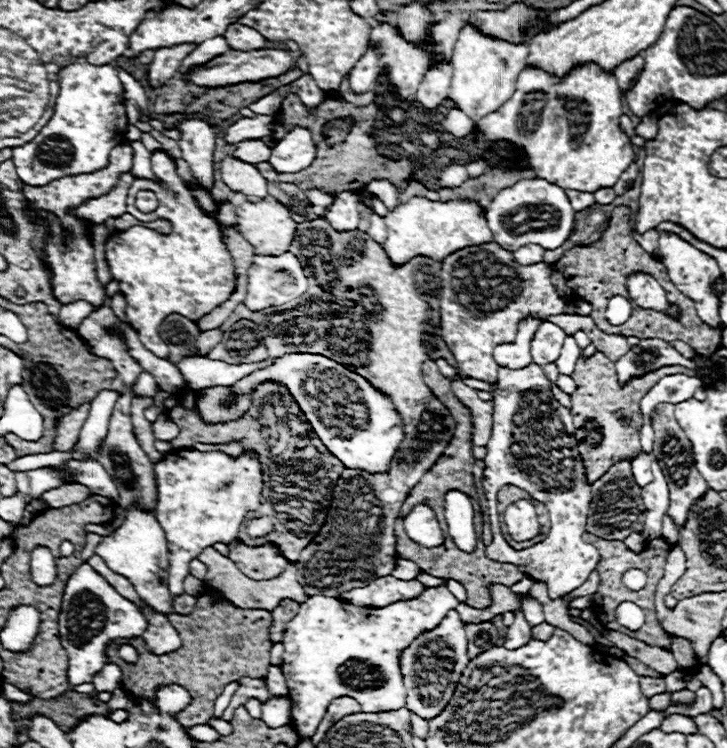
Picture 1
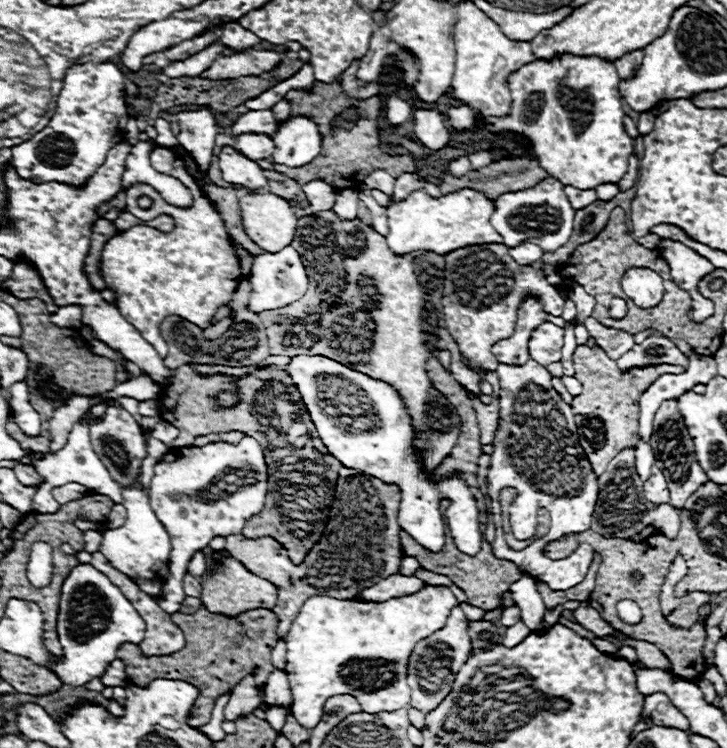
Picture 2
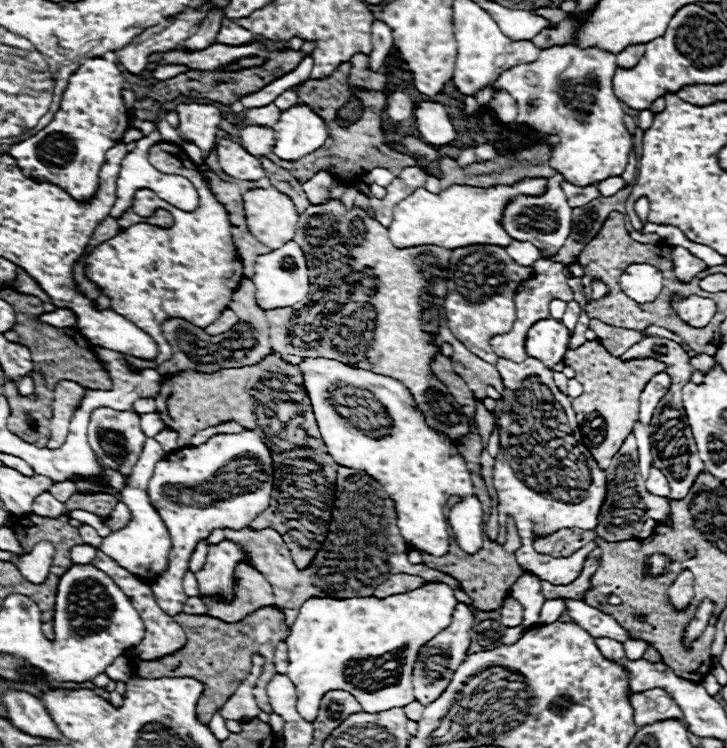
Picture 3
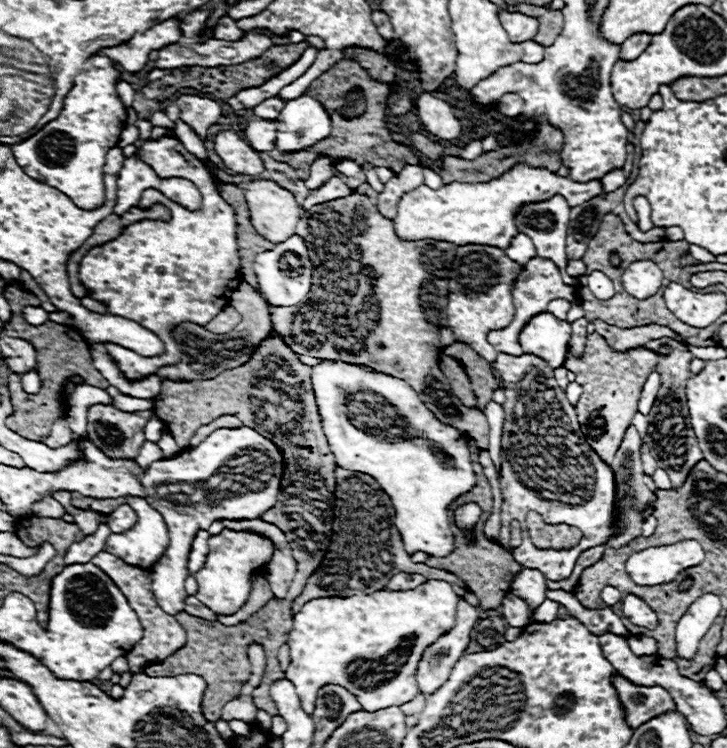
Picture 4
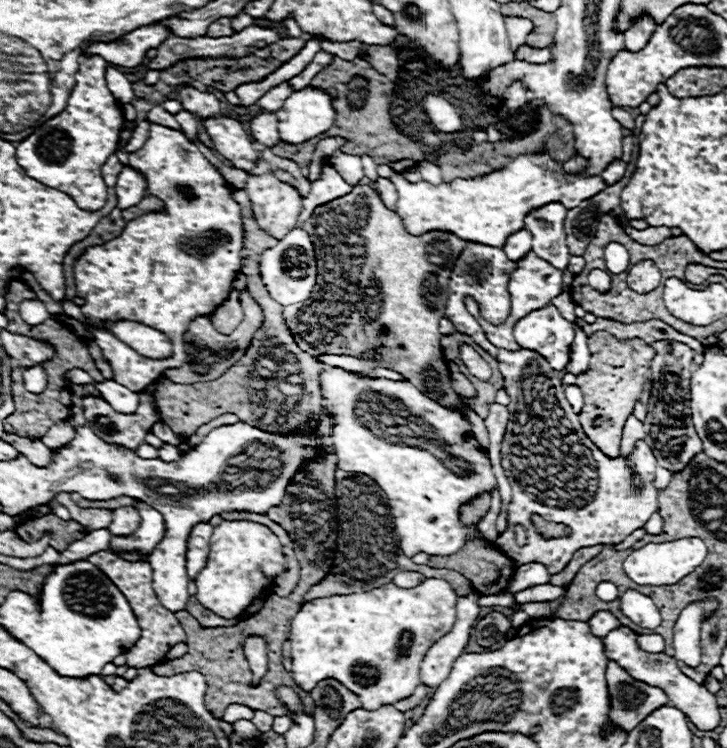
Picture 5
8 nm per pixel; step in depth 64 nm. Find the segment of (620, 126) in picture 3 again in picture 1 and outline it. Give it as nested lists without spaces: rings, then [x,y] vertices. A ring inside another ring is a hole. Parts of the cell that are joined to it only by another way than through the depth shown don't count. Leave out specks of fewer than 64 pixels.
[[[582,66],[564,78],[552,78],[542,70],[524,68],[516,80],[516,94],[504,106],[492,114],[486,114],[476,122],[476,128],[492,142],[508,142],[524,152],[528,166],[536,172],[536,178],[552,182],[564,190],[596,192],[600,188],[612,188],[620,174],[634,162],[634,144],[620,128],[622,116],[622,92],[616,86],[614,74],[604,74],[598,66]]]

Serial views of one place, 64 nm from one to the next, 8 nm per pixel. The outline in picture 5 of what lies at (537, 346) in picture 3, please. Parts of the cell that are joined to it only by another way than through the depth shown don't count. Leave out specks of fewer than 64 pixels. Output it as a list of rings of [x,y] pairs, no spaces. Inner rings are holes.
[[[554,306],[534,310],[514,326],[520,348],[536,350],[554,370],[564,370],[570,362],[574,324],[564,320]]]

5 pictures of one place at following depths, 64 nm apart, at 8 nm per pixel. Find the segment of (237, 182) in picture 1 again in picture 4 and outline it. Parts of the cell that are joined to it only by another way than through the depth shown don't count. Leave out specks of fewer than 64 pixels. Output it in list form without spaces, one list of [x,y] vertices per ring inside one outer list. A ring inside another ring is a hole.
[[[232,130],[218,132],[214,136],[216,144],[216,154],[222,158],[224,166],[232,170],[234,174],[244,174],[244,176],[256,176],[264,172],[262,160],[258,152],[254,152],[238,134]]]

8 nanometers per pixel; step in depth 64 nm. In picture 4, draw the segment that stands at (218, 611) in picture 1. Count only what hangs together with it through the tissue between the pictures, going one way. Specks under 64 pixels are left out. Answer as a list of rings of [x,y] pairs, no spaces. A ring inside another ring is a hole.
[[[290,590],[288,596],[284,600],[272,600],[268,602],[268,606],[264,606],[262,610],[258,610],[256,614],[252,614],[246,622],[240,622],[236,626],[224,626],[220,622],[208,622],[204,618],[196,618],[190,616],[186,612],[176,614],[176,620],[184,626],[186,634],[188,634],[188,642],[184,648],[180,648],[176,654],[164,658],[166,664],[150,664],[144,668],[144,674],[148,676],[178,676],[178,674],[198,674],[206,680],[206,692],[204,692],[204,700],[202,700],[202,714],[204,718],[208,718],[210,722],[216,722],[222,714],[222,708],[226,702],[230,702],[232,698],[236,698],[240,694],[242,684],[250,678],[250,662],[248,662],[248,652],[246,646],[256,642],[264,648],[266,658],[268,658],[268,674],[264,676],[264,684],[260,684],[254,690],[254,704],[260,710],[266,710],[270,716],[276,716],[276,706],[270,700],[268,688],[274,680],[284,678],[284,672],[280,670],[278,664],[278,648],[286,642],[290,630],[292,630],[292,614],[290,614],[290,604],[292,598],[296,598],[300,594],[300,590]]]

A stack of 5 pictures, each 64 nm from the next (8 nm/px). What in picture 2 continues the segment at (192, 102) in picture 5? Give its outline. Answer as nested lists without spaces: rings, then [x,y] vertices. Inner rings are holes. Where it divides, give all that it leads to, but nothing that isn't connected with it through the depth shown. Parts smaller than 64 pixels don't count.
[[[208,108],[200,110],[182,110],[176,114],[180,124],[178,142],[194,158],[202,174],[208,174],[214,140],[218,134],[216,120]]]

